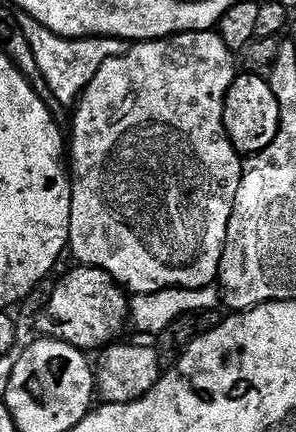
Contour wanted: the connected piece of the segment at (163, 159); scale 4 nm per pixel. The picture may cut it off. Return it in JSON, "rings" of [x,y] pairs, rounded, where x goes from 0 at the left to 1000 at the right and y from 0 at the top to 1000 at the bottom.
{"rings":[[[730,72],[605,74],[551,93],[463,97],[402,134],[375,134],[334,153],[321,181],[287,201],[270,231],[243,252],[247,317],[226,324],[226,396],[240,410],[240,514],[233,516],[233,574],[250,604],[304,620],[331,620],[378,639],[412,667],[466,685],[503,685],[554,667],[699,667],[733,648],[733,620],[760,576],[767,523],[780,514],[780,486],[814,419],[821,387],[807,359],[760,299],[760,220],[807,174],[787,150],[791,113],[760,104]]]}

